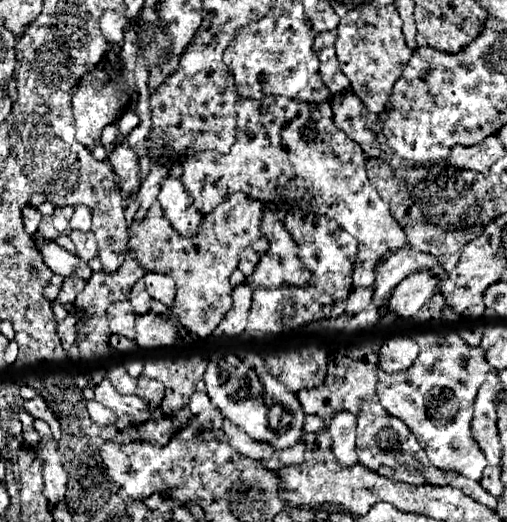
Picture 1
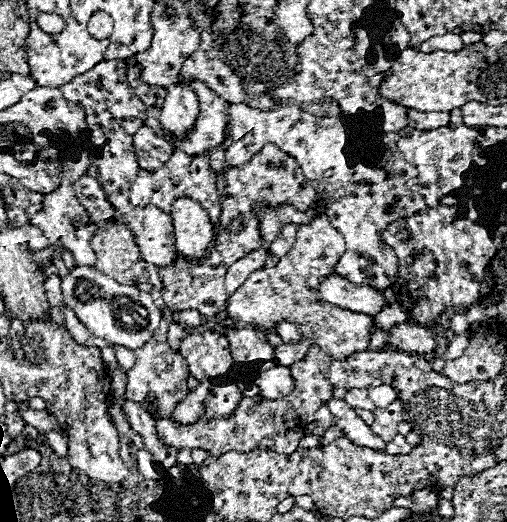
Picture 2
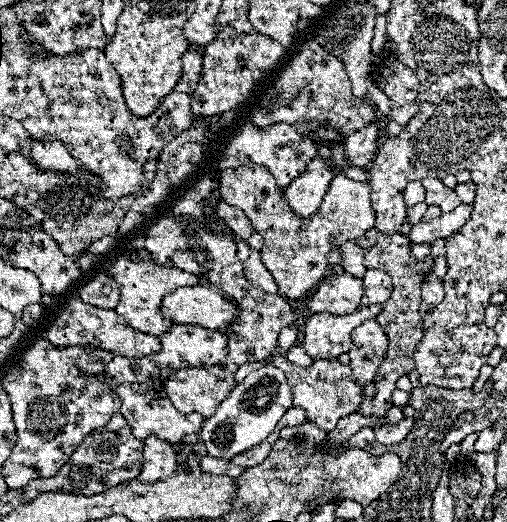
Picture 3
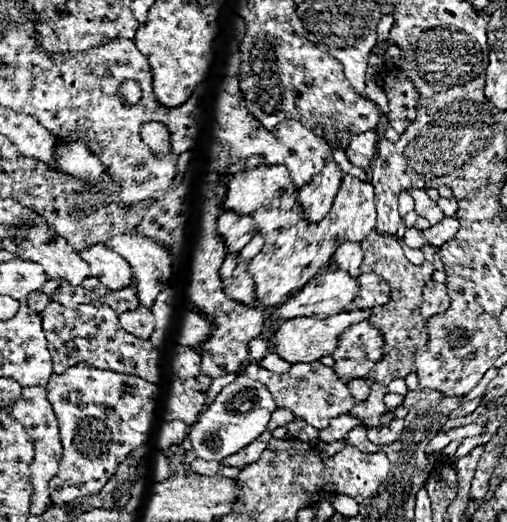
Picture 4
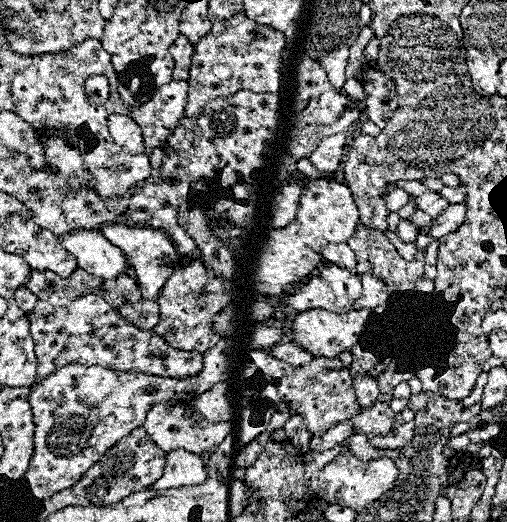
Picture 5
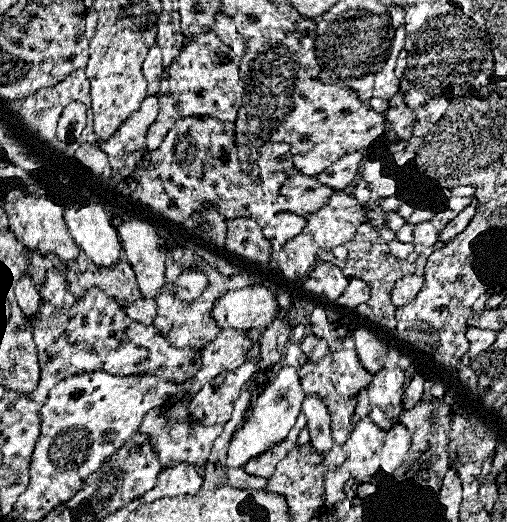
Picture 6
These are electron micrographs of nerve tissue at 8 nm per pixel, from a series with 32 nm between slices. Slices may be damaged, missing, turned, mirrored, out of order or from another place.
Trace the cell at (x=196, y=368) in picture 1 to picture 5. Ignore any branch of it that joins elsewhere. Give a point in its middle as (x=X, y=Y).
(x=316, y=390)

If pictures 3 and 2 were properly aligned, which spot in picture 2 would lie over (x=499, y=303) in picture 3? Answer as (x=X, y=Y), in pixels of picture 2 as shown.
(x=301, y=507)

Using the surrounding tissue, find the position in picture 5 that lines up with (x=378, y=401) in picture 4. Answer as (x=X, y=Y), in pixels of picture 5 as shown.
(x=383, y=405)

